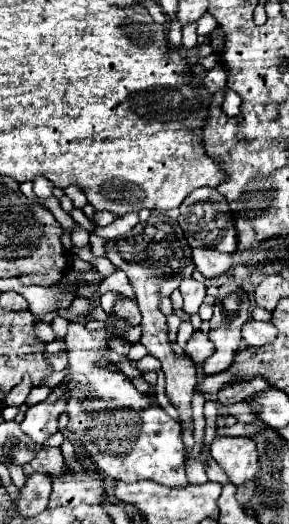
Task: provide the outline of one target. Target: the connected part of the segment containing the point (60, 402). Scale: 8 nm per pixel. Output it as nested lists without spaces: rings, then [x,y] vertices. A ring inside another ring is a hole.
[[[57,385],[51,395],[33,407],[27,409],[25,419],[21,423],[21,429],[39,445],[45,443],[45,439],[59,431],[57,417],[65,411],[65,391],[61,391],[61,385]]]

